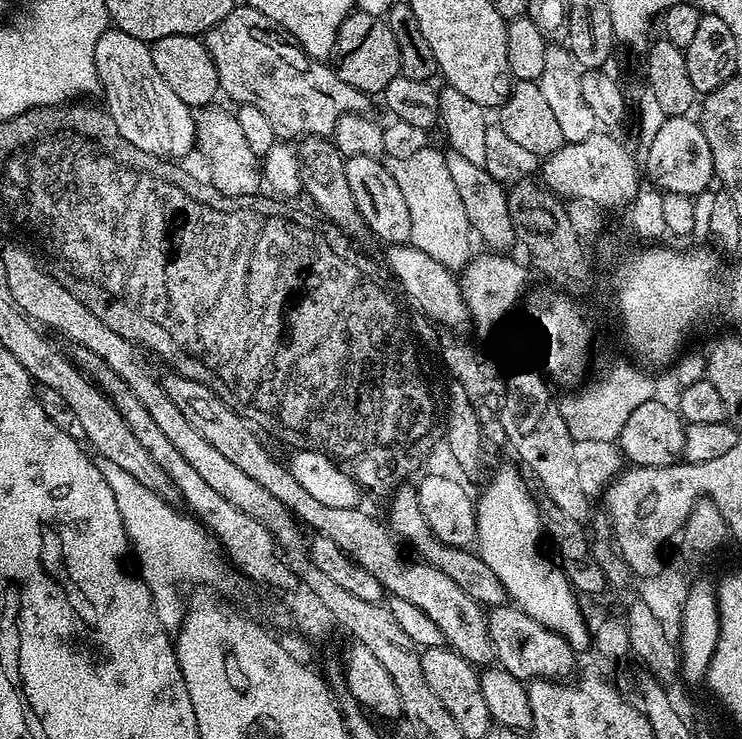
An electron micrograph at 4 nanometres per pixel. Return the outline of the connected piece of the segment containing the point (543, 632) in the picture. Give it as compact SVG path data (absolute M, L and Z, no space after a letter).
M506 602L489 607L486 615L495 663L514 674L514 678L531 682L541 678L559 681L561 678L571 677L568 675L576 668L578 652L568 645L564 636L534 622L530 614Z

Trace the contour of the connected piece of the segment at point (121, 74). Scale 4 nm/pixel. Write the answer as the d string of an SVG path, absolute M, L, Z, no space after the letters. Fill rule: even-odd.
M109 27L98 38L98 46L94 46L94 66L100 79L103 103L110 118L114 118L114 126L118 126L118 134L126 138L126 142L134 142L138 150L146 150L146 154L165 157L173 162L179 161L188 151L193 151L196 141L196 119L193 109L189 108L170 86L162 79L162 74L154 70L154 58L151 47L145 41L126 34L121 28Z

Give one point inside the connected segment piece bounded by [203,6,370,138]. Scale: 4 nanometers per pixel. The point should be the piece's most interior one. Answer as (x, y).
(258, 64)

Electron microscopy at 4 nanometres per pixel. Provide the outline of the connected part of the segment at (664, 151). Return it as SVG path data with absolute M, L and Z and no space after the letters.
M667 117L646 152L648 152L648 170L662 188L661 191L665 193L680 193L693 197L702 190L709 189L713 183L715 172L713 158L710 155L710 144L699 123L691 117Z

